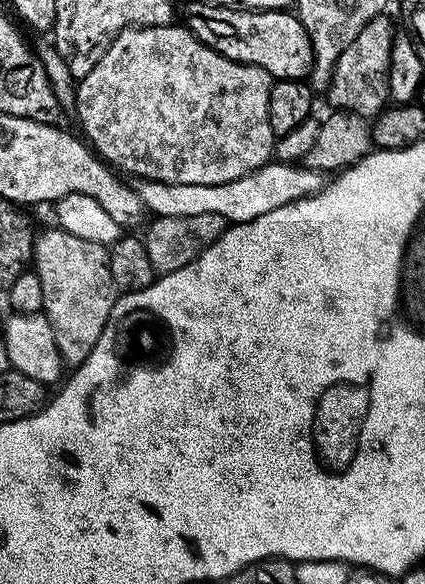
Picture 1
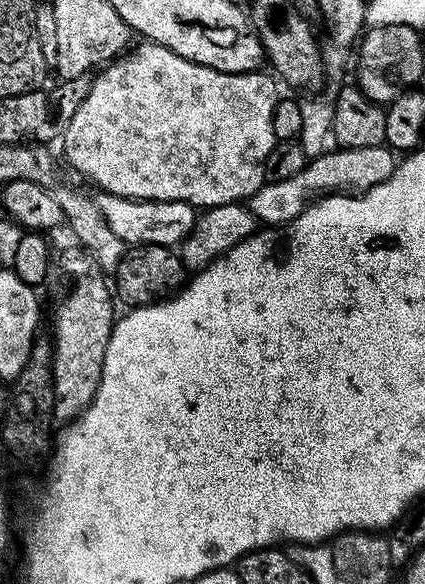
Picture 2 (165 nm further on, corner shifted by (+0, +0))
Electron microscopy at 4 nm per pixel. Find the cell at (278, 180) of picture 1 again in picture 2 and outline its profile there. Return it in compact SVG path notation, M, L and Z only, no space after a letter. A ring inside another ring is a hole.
M379 144L361 148L337 147L336 152L325 150L320 156L309 159L308 165L294 178L268 180L253 196L249 196L246 207L264 226L287 226L298 214L302 214L310 202L333 194L363 194L374 186L386 182L398 163L393 149Z

